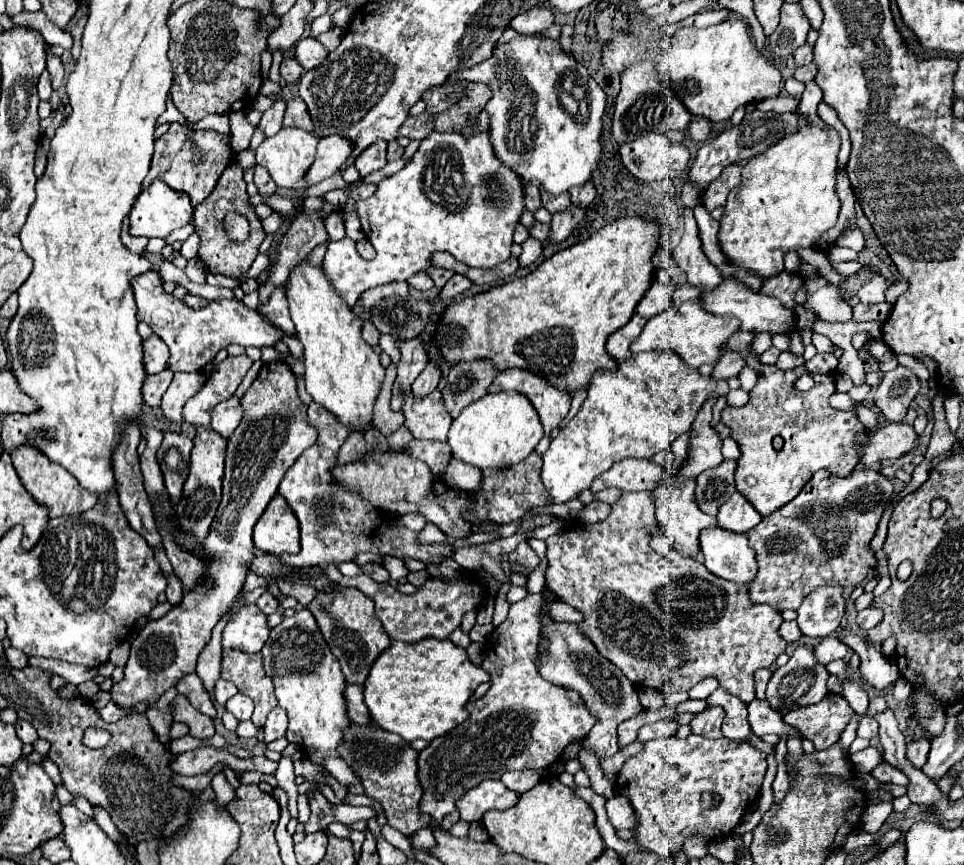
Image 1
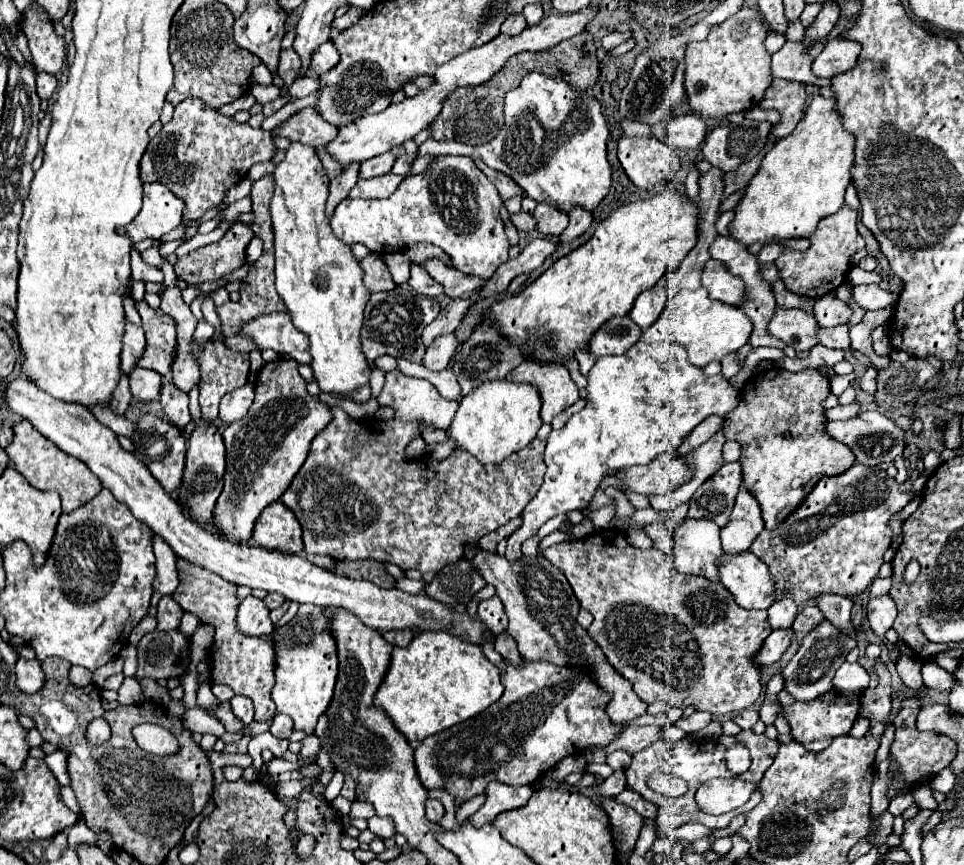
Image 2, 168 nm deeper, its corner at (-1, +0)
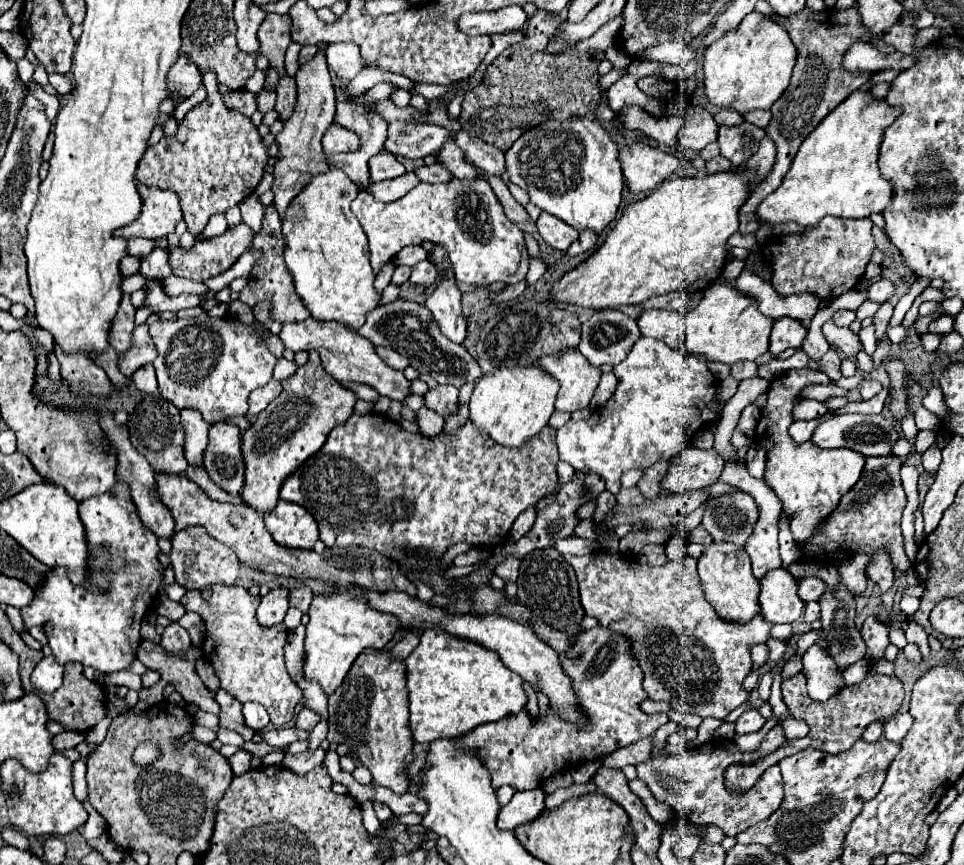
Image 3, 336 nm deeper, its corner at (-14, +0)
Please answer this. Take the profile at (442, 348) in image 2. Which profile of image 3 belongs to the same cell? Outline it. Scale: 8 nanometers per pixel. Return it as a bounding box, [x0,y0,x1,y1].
[426,244,466,344]

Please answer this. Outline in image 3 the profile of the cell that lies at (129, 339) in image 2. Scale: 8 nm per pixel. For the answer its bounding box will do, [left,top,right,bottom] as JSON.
[110,294,136,354]

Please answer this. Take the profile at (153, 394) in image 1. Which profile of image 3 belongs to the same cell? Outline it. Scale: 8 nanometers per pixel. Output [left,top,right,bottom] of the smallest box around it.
[132,364,158,394]

